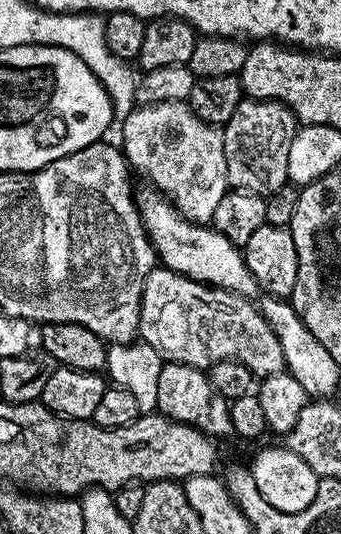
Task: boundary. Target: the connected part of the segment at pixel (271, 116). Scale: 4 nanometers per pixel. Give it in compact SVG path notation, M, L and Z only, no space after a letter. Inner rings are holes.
M243 99L230 117L230 122L222 125L224 149L226 150L226 178L229 189L237 192L254 192L267 198L274 194L283 184L289 183L288 167L290 166L290 142L298 127L296 115L277 100Z

